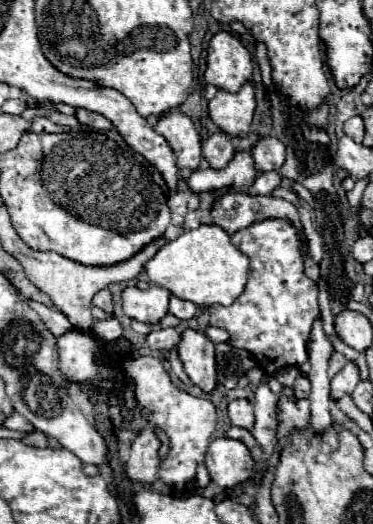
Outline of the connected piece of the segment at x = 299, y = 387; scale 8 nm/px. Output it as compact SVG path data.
M298 375L296 383L294 383L294 397L296 399L306 399L310 393L310 381L306 375Z

